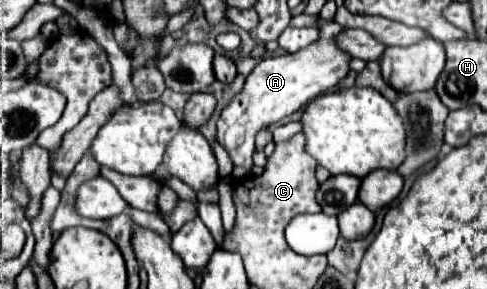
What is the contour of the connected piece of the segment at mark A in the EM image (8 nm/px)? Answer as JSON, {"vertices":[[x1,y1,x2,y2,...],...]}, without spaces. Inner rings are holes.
{"vertices":[[331,21,319,31,319,43,311,43,297,53,261,59,249,73,243,89,223,107,217,121,217,141,225,147,235,165,253,167,251,155,255,151,255,135,261,129,281,121,283,117,291,117,295,111,311,103,317,95,335,87,347,75,351,57,343,53,333,39,339,31,343,31,343,27]]}

